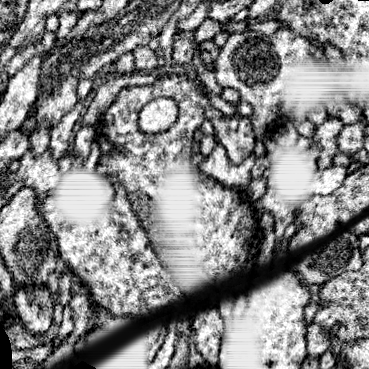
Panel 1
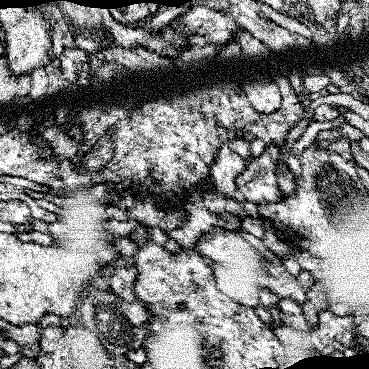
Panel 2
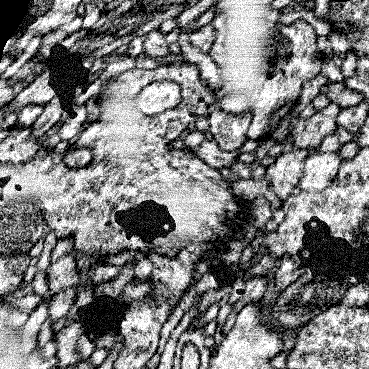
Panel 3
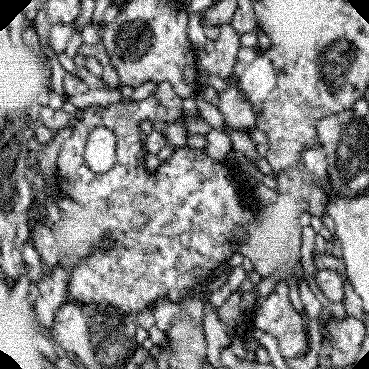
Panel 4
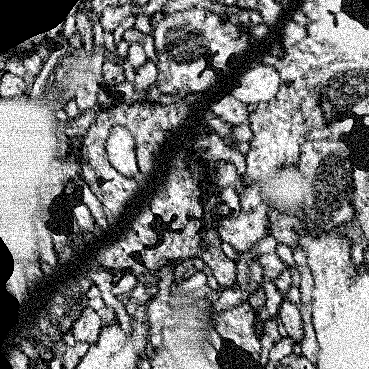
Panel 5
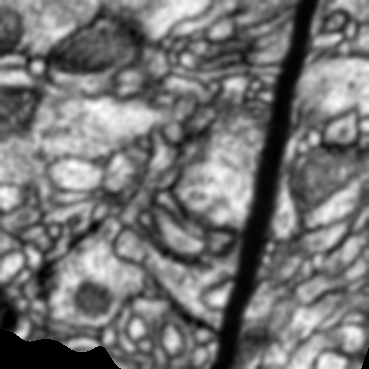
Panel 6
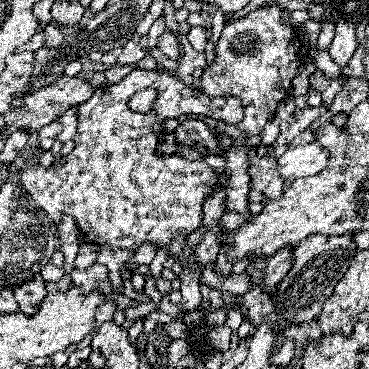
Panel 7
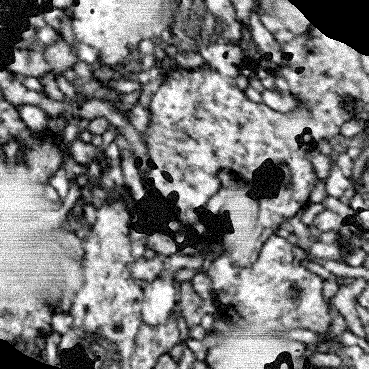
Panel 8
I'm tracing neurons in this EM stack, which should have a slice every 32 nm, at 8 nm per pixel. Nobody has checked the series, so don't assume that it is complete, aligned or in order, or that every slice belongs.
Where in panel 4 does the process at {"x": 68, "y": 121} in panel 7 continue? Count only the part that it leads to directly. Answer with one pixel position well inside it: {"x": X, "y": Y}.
{"x": 67, "y": 205}

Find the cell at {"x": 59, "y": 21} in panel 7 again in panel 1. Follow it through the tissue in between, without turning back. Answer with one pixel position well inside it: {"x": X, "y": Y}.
{"x": 92, "y": 0}

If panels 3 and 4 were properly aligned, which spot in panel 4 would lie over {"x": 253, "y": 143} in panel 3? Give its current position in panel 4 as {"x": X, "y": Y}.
{"x": 190, "y": 97}

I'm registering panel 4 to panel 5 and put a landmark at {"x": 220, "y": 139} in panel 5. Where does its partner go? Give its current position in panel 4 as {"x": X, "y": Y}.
{"x": 238, "y": 149}

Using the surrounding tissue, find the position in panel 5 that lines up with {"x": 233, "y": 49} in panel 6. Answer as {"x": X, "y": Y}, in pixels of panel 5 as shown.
{"x": 266, "y": 308}

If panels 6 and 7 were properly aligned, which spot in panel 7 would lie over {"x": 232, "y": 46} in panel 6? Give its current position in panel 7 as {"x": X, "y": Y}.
{"x": 201, "y": 346}

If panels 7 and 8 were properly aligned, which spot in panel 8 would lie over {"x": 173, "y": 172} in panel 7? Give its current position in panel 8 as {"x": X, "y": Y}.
{"x": 203, "y": 179}

